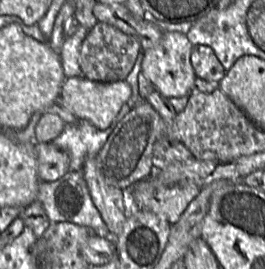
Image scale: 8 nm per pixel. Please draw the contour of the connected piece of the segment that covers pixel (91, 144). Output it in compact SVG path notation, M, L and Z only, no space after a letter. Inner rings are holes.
M80 119L66 124L63 132L51 143L69 155L70 170L81 171L85 160L97 156L113 130L100 130L90 121Z

